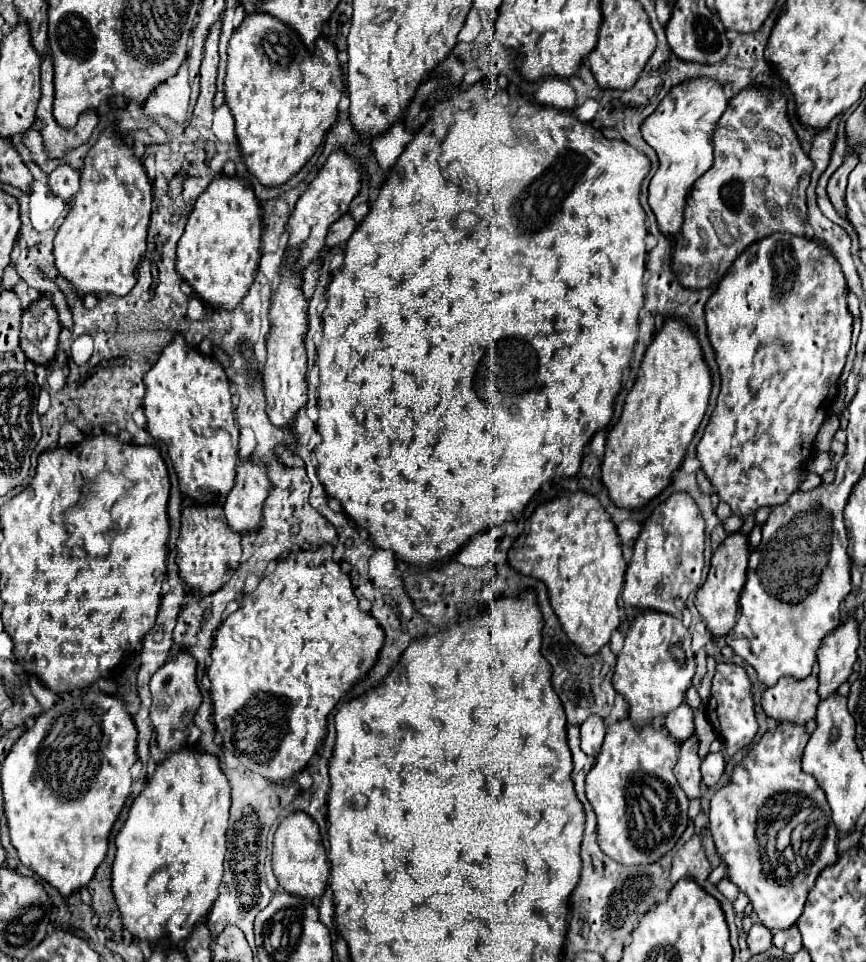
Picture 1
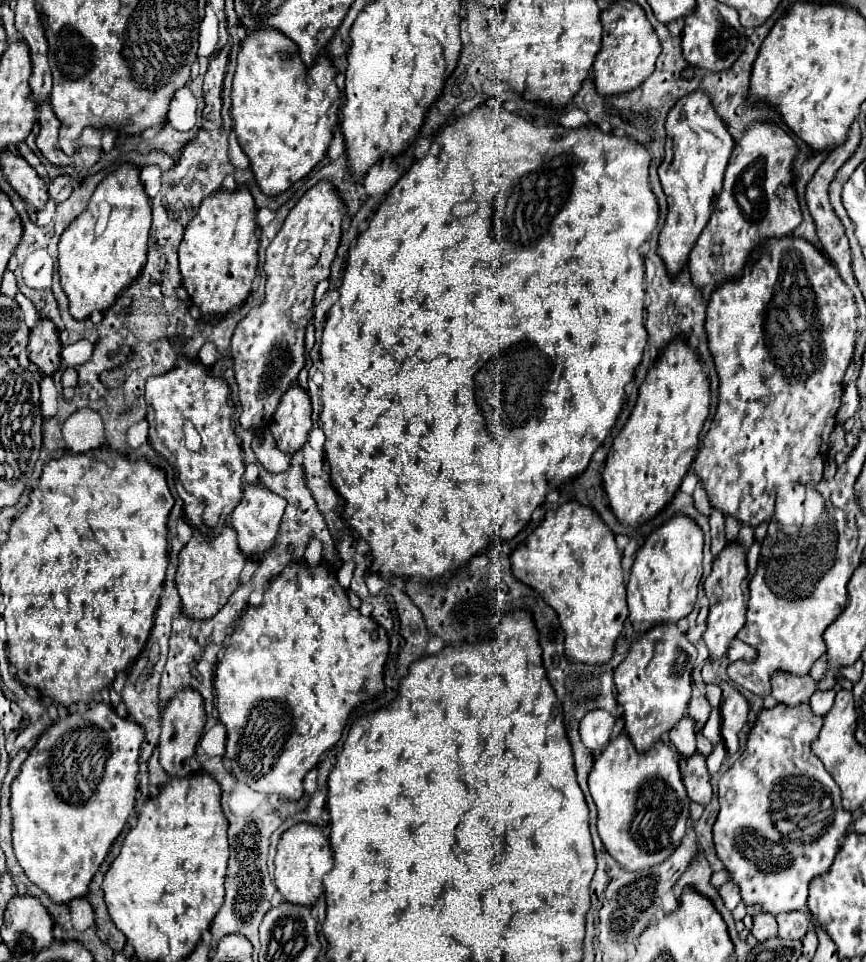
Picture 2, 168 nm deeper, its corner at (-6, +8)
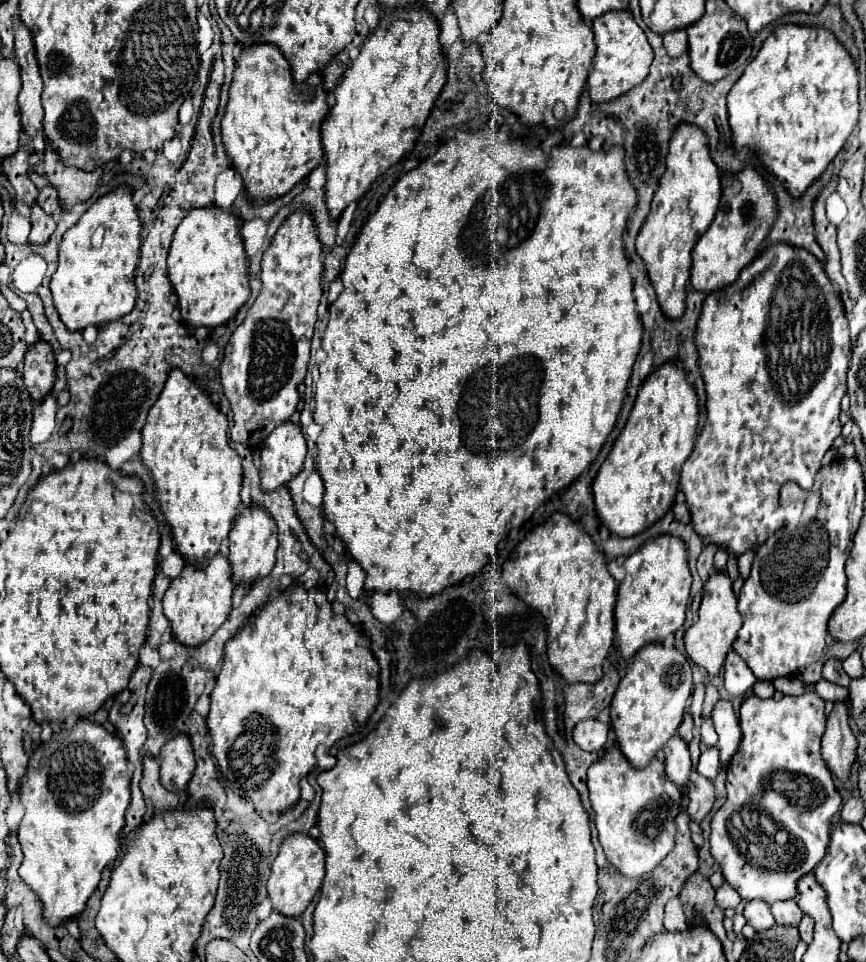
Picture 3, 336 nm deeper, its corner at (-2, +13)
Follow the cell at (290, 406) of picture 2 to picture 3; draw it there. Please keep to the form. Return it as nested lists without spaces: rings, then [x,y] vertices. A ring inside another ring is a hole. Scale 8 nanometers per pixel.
[[[293,422],[277,426],[261,448],[261,490],[273,492],[293,480],[303,470],[305,454],[307,446],[301,426]]]

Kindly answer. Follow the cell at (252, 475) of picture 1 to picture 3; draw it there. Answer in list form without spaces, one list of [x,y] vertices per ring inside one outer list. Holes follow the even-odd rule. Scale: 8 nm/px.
[[[259,506],[243,508],[229,534],[229,564],[233,584],[251,586],[259,578],[265,578],[275,566],[275,552],[277,552],[277,526],[271,514],[267,514],[267,510],[261,510]]]

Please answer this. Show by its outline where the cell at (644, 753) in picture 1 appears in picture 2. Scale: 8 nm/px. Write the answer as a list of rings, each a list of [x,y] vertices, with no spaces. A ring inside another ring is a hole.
[[[621,733],[609,741],[605,751],[593,763],[593,769],[589,773],[589,791],[599,811],[597,831],[611,857],[629,871],[647,869],[663,863],[675,851],[681,837],[685,835],[685,823],[689,819],[691,799],[681,781],[681,769],[677,761],[679,753],[675,751],[675,747],[671,747],[671,743],[659,741],[649,751],[639,753],[631,743],[631,739],[625,733]]]

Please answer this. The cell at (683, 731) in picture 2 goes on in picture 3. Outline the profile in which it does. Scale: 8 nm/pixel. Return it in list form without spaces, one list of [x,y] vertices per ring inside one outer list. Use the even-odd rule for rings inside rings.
[[[675,734],[663,748],[665,752],[665,772],[671,782],[675,782],[681,790],[687,788],[689,784],[689,774],[691,774],[691,760],[689,760],[689,750],[687,744]]]

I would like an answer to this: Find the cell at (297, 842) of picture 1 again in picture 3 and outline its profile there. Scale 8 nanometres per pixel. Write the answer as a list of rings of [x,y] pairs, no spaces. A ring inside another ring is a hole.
[[[291,834],[283,840],[279,854],[271,866],[269,876],[269,900],[273,902],[273,910],[279,914],[287,914],[289,918],[297,918],[311,904],[313,896],[321,888],[325,876],[325,852],[317,840],[305,834]]]

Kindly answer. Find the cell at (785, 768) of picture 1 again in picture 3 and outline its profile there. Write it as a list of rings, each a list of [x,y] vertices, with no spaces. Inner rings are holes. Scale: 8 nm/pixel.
[[[809,692],[809,694],[801,694],[801,696],[783,696],[783,700],[775,702],[773,698],[769,700],[761,700],[757,696],[749,696],[743,704],[741,704],[741,710],[739,710],[739,718],[741,718],[741,732],[743,732],[743,740],[739,744],[739,750],[737,754],[731,758],[731,764],[727,766],[727,802],[721,806],[721,810],[713,816],[711,820],[711,854],[713,858],[721,864],[721,870],[723,870],[723,876],[725,880],[739,892],[739,896],[743,900],[765,900],[769,904],[777,902],[777,900],[789,900],[789,898],[795,898],[797,896],[797,880],[811,872],[825,856],[827,852],[827,846],[829,846],[829,834],[831,834],[831,818],[833,814],[841,808],[841,796],[833,784],[833,778],[831,778],[831,772],[829,768],[825,766],[821,754],[819,754],[819,744],[821,744],[821,736],[825,732],[825,702],[815,694],[815,692]]]

